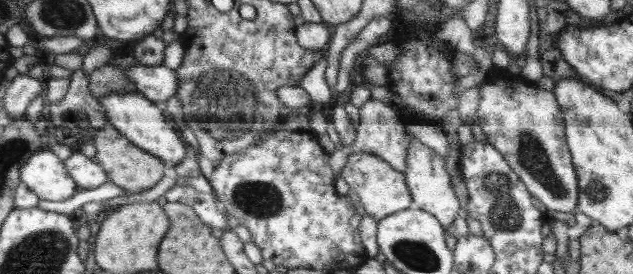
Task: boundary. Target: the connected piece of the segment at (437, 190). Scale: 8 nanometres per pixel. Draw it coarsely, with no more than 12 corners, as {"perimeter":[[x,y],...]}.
{"perimeter":[[408,133],[414,205],[447,228],[460,204],[444,157]]}

